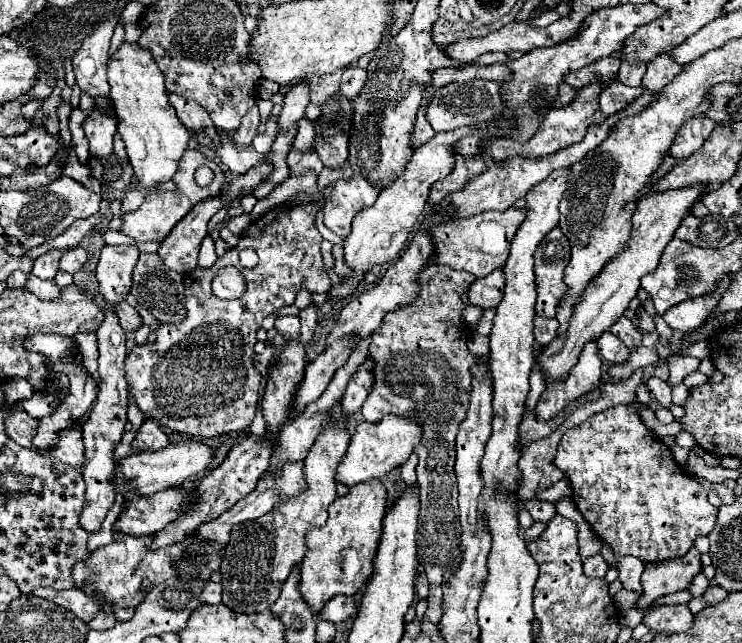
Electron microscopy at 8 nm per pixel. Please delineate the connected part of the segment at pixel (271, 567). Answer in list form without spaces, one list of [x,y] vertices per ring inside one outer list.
[[[341,405],[333,407],[335,425],[325,429],[309,455],[305,457],[305,479],[307,489],[293,499],[275,505],[273,511],[259,519],[239,523],[231,531],[231,541],[221,563],[223,573],[223,605],[237,613],[267,611],[279,597],[281,585],[285,583],[291,569],[305,557],[305,533],[309,527],[321,527],[327,521],[327,507],[337,499],[335,473],[337,465],[345,457],[351,435],[343,429]]]

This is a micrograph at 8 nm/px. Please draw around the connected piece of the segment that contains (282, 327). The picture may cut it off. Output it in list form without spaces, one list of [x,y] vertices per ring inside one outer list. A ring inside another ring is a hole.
[[[279,317],[275,321],[275,329],[285,337],[285,339],[299,339],[301,333],[299,333],[299,319],[297,317]]]

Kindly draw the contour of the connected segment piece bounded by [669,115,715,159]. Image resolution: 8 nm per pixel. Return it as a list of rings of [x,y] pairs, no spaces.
[[[705,115],[689,119],[689,123],[685,123],[677,131],[677,137],[669,149],[671,155],[675,159],[687,159],[705,143],[705,139],[709,139],[713,129],[715,129],[715,123],[711,119],[707,119]]]

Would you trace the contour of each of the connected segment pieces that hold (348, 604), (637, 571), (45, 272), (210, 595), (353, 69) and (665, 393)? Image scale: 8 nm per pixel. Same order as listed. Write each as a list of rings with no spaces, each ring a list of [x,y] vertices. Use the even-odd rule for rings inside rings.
[[[337,595],[333,599],[329,599],[329,603],[325,603],[325,607],[321,609],[321,619],[325,621],[333,621],[333,623],[339,623],[339,621],[345,621],[347,617],[355,615],[357,609],[355,609],[355,603],[353,603],[353,597],[345,597],[345,595]]]
[[[621,559],[617,563],[619,579],[623,581],[625,589],[641,591],[641,575],[643,575],[643,563],[639,559]]]
[[[59,249],[43,253],[33,265],[33,275],[37,275],[39,279],[53,279],[55,273],[59,271],[59,259],[63,253],[65,251],[59,251]]]
[[[209,581],[201,595],[203,595],[201,599],[203,599],[205,603],[211,603],[211,605],[221,603],[221,583],[213,583],[213,581]]]
[[[351,65],[345,69],[343,77],[341,77],[341,95],[345,95],[347,99],[357,99],[357,95],[361,93],[361,87],[365,85],[365,79],[367,79],[367,71],[357,67],[357,65]]]
[[[651,377],[651,379],[647,381],[647,387],[649,387],[649,391],[655,395],[655,399],[657,399],[663,407],[671,407],[671,389],[669,389],[669,385],[667,385],[665,381],[661,381],[661,379],[657,379],[657,377]]]

